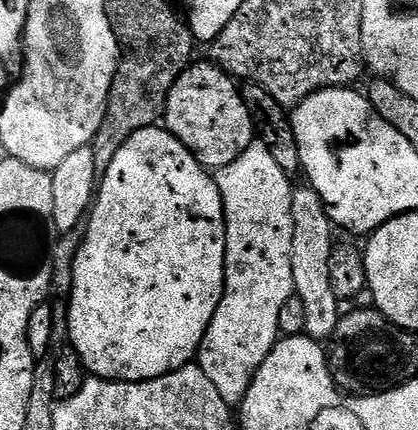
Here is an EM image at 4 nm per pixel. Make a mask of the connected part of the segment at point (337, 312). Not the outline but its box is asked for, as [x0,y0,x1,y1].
[290,185,342,340]

